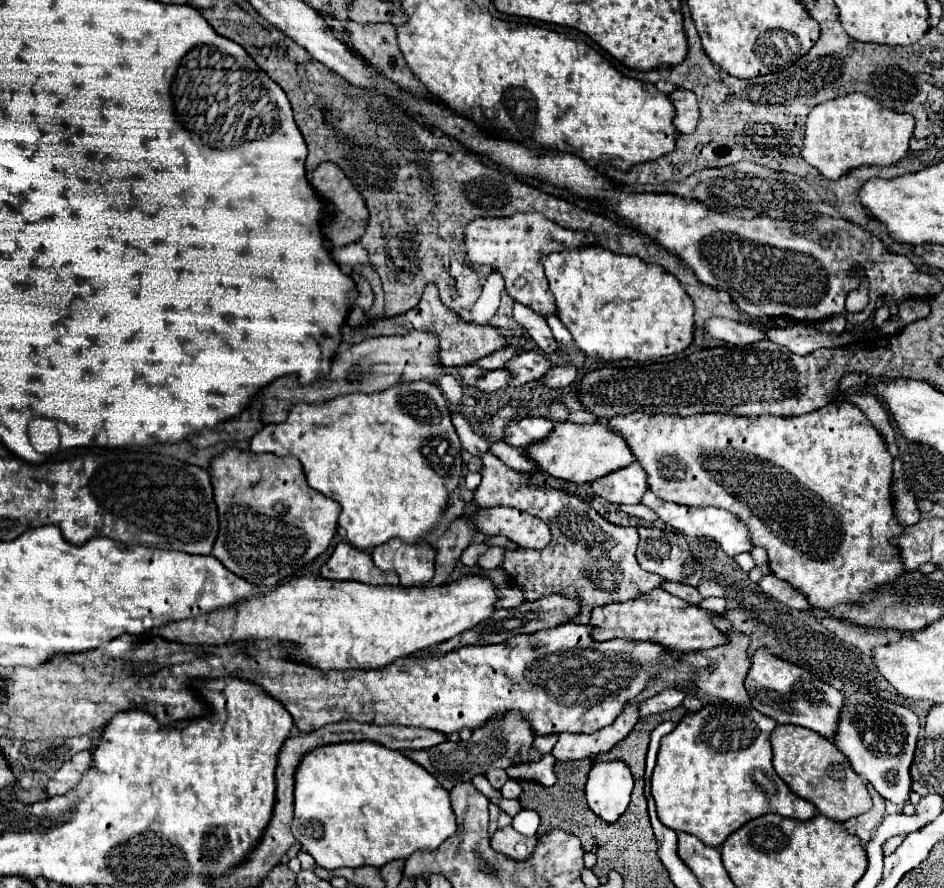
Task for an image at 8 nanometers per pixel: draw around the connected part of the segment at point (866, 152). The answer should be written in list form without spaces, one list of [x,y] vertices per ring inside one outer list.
[[[849,93],[825,101],[807,117],[801,157],[817,167],[827,179],[839,179],[845,171],[861,165],[891,165],[905,157],[915,119],[909,113],[881,109],[863,93]]]

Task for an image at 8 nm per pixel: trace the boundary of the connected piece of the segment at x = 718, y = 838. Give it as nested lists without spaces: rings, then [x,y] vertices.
[[[705,705],[703,709],[685,715],[677,727],[661,739],[657,765],[651,777],[651,795],[661,823],[673,831],[691,833],[709,847],[719,847],[733,831],[765,813],[777,813],[801,821],[811,819],[815,815],[813,803],[791,793],[771,765],[769,735],[775,725],[775,719],[761,715],[757,709],[737,705]]]

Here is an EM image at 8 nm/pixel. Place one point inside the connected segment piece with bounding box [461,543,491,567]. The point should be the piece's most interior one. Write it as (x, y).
(475, 550)

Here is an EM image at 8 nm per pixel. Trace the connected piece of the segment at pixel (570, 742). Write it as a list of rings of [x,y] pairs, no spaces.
[[[627,705],[623,713],[615,719],[615,723],[611,723],[609,727],[603,727],[597,733],[591,733],[591,735],[561,733],[551,753],[557,761],[577,761],[577,759],[595,757],[597,753],[609,751],[613,745],[625,739],[635,723],[637,723],[637,707]]]

